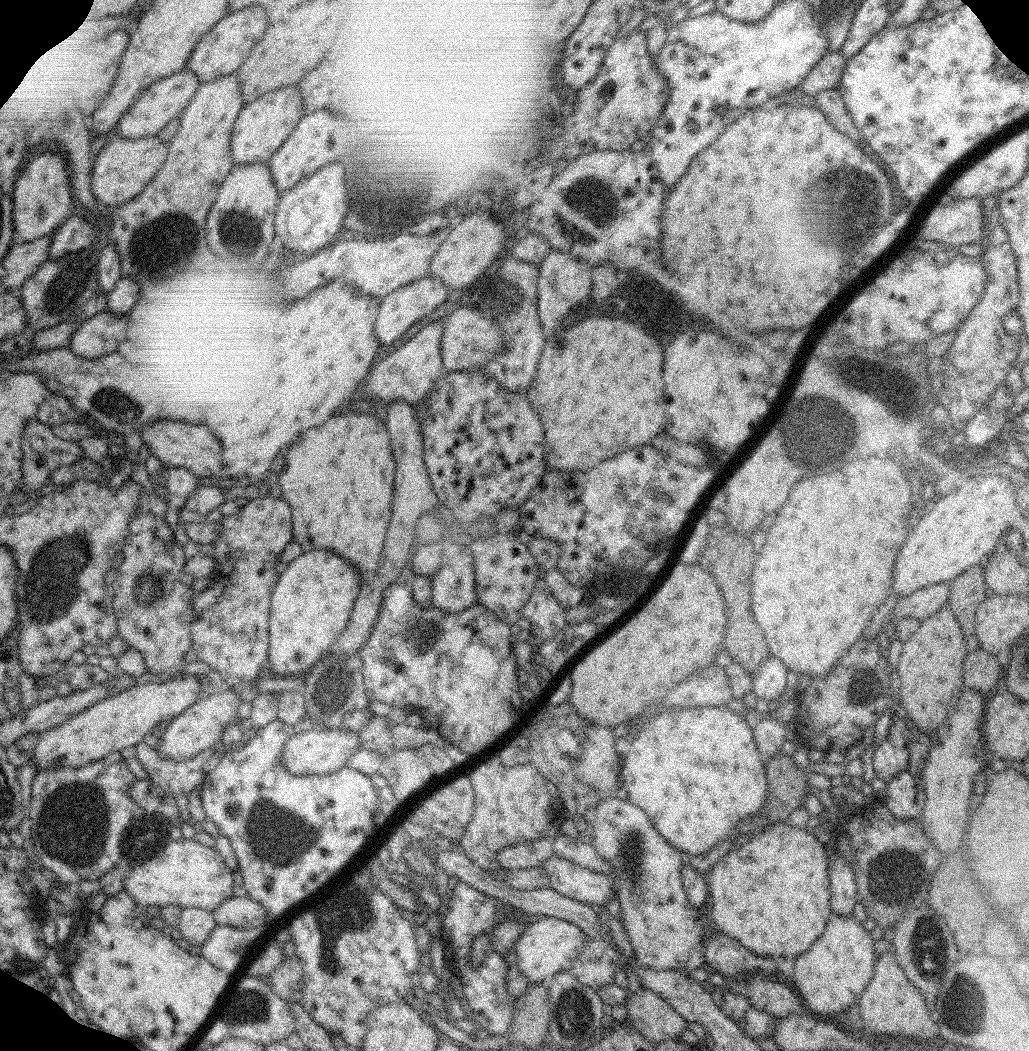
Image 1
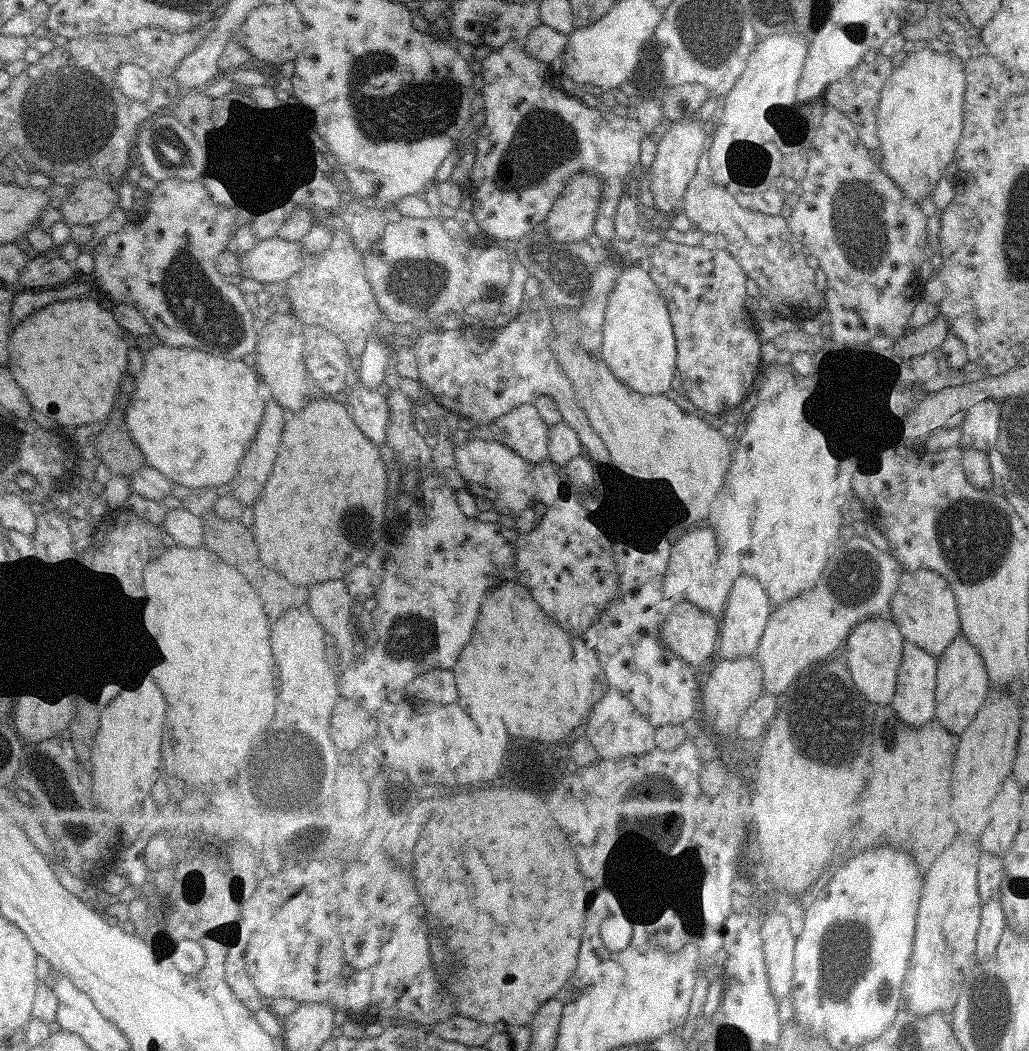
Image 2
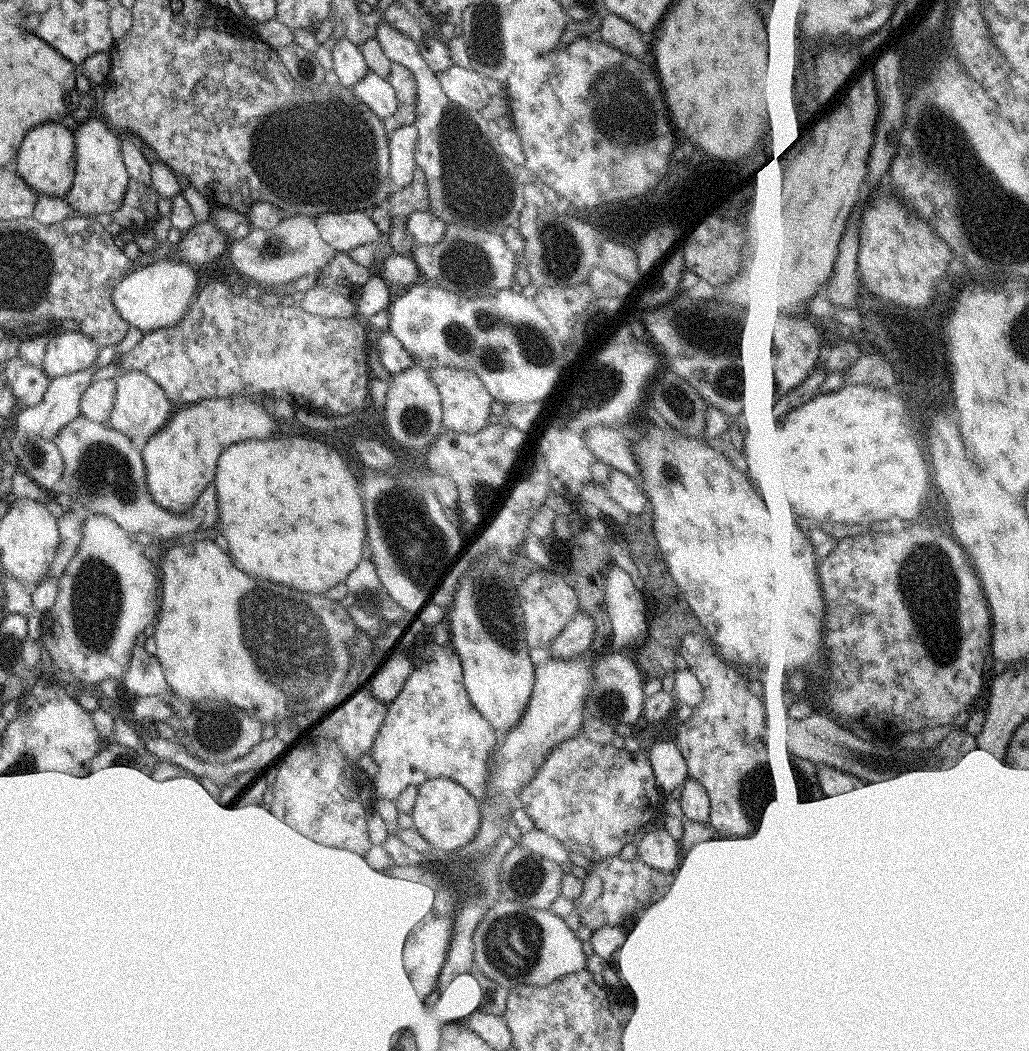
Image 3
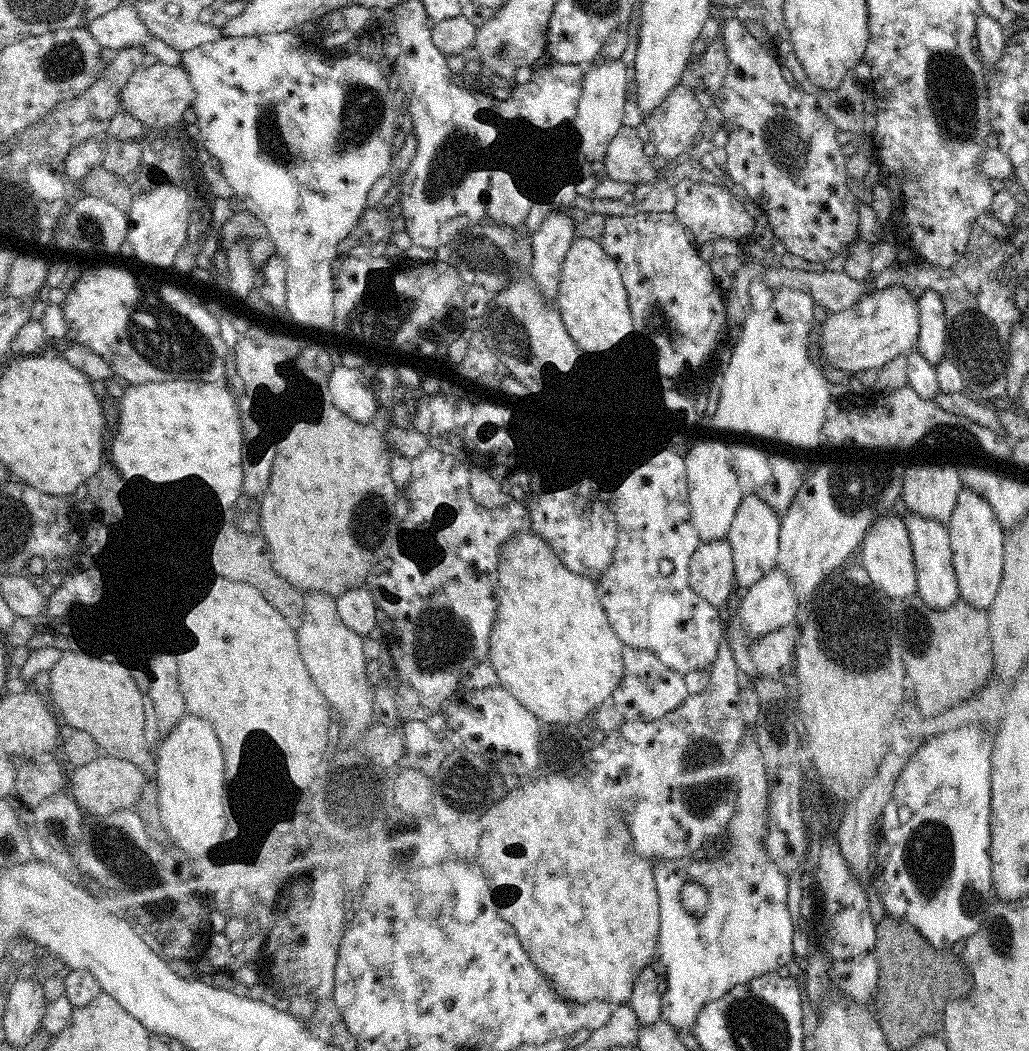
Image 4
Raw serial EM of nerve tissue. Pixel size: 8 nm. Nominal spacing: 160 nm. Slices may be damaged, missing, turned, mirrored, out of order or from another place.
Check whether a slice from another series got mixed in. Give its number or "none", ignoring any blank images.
3

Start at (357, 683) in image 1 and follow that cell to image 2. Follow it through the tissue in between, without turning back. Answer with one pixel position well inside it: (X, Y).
(565, 269)

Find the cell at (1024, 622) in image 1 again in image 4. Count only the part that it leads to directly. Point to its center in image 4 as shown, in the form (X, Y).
(99, 786)

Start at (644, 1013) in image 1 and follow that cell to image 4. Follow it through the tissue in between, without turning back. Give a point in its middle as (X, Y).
(27, 272)

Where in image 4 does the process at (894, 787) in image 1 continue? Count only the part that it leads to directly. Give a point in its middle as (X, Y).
(23, 595)

